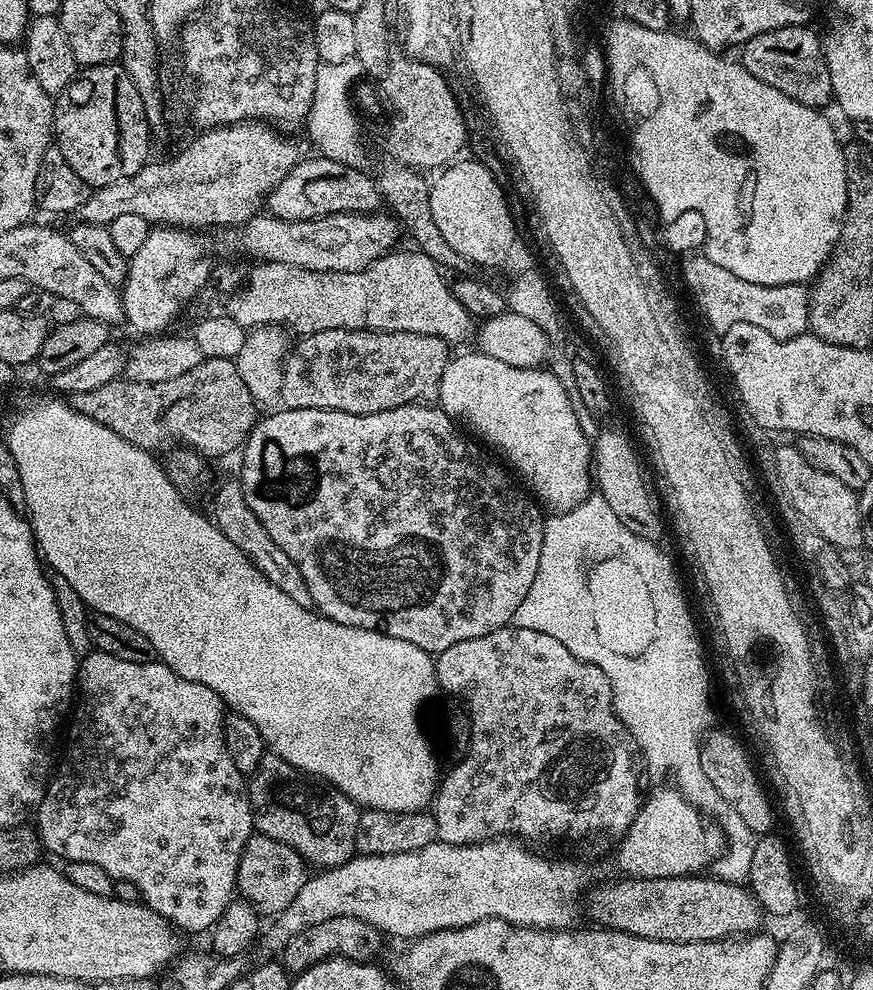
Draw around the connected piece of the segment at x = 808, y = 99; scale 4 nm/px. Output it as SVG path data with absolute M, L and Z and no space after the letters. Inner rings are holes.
M793 26L762 33L758 38L759 43L767 49L776 48L775 52L779 52L776 60L782 67L779 73L776 72L776 68L772 68L772 76L768 76L768 68L760 68L760 62L755 59L747 70L752 76L758 77L761 84L774 86L774 90L786 94L786 98L794 98L794 102L802 106L820 110L825 107L823 104L827 100L829 103L833 99L832 83L828 63L824 60L821 37L815 36L810 29L811 27L808 26Z

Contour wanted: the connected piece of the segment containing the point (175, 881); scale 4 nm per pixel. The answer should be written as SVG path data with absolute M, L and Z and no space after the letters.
M92 650L78 664L78 675L74 685L76 721L72 724L72 733L68 736L68 749L64 752L64 761L60 764L60 773L53 775L44 789L44 799L35 809L34 826L38 831L45 853L53 852L61 856L61 861L94 862L108 873L113 881L125 880L138 886L143 903L152 911L163 916L177 929L185 928L188 932L204 932L218 923L221 914L228 911L236 892L236 871L242 858L242 850L249 836L253 835L252 807L248 801L246 776L236 769L224 741L224 717L220 712L222 701L214 690L193 680L182 678L172 668L162 662L139 664L114 658L99 650Z

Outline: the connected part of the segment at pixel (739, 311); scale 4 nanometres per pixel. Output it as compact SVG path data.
M724 269L724 304L708 304L708 314L705 323L718 334L728 332L735 324L758 326L775 340L792 340L803 335L808 328L808 305L804 290L798 284L779 284L768 286L746 282Z

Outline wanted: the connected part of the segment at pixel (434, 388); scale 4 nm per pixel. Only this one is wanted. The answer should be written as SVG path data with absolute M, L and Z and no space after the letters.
M335 328L334 330L322 330L321 332L309 332L297 344L291 345L290 351L284 357L282 371L280 374L280 390L278 400L284 408L329 408L335 412L349 412L355 416L365 416L371 412L385 412L391 408L400 408L404 404L414 404L417 402L428 402L440 391L440 379L445 368L450 363L448 356L449 341L442 340L438 336L423 336L413 332L377 332L366 328Z

